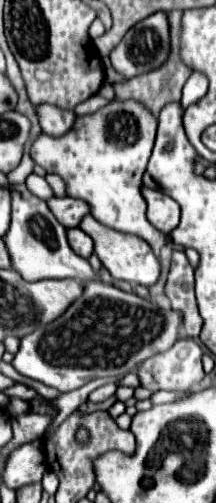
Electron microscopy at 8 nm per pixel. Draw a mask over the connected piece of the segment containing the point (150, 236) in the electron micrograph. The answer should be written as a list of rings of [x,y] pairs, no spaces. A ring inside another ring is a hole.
[[[112,99],[92,115],[76,117],[72,129],[62,137],[48,137],[40,133],[30,147],[30,157],[46,169],[56,173],[66,183],[66,195],[82,199],[90,205],[90,215],[100,223],[142,237],[152,245],[156,257],[166,245],[166,235],[146,219],[146,201],[142,197],[142,175],[150,159],[156,137],[156,117],[140,105],[140,101]],[[126,131],[138,131],[138,141],[128,141]]]

